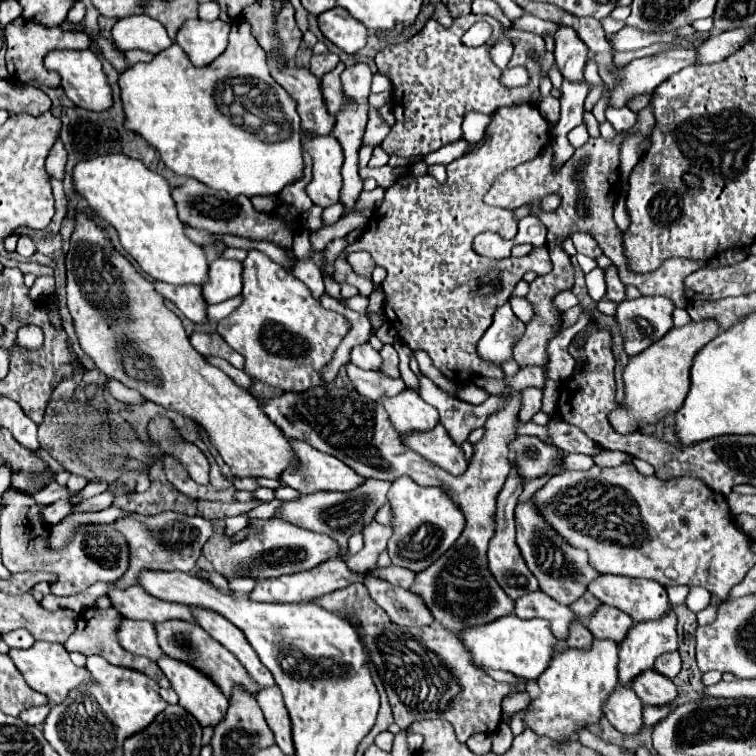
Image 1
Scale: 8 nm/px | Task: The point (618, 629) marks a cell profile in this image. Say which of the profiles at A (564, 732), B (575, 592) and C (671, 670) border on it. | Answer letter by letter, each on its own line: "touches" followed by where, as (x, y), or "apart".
A: touches (607, 639)
B: apart
C: apart

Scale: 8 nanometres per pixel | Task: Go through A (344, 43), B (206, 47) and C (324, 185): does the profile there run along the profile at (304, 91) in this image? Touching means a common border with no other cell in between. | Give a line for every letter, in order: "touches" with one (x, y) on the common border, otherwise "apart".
A: apart
B: apart
C: touches (316, 135)

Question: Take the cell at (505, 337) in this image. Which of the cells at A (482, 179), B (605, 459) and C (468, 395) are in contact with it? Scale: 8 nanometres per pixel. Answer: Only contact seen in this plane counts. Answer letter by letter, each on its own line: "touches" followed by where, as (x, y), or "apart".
A: touches (483, 334)
B: apart
C: apart

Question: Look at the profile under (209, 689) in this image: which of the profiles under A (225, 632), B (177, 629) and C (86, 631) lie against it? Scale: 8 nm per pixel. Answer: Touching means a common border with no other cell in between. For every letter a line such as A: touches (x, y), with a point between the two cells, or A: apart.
A: apart
B: touches (200, 672)
C: touches (163, 674)

